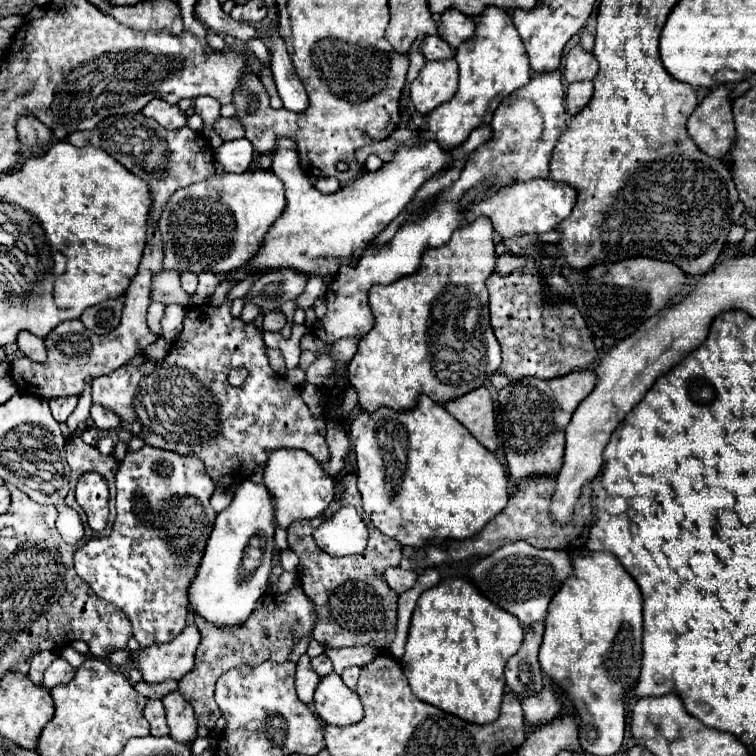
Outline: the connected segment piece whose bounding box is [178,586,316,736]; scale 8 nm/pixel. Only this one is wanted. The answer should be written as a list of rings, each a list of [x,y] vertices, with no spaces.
[[[300,586],[292,588],[288,594],[262,596],[256,602],[256,608],[244,628],[212,628],[210,624],[204,624],[204,620],[196,620],[194,616],[194,624],[202,634],[202,642],[196,652],[194,668],[178,682],[178,692],[192,704],[196,712],[196,718],[200,722],[198,736],[206,736],[220,718],[220,708],[214,700],[216,680],[224,672],[238,666],[258,666],[266,660],[274,660],[278,664],[286,662],[288,654],[300,642],[300,638],[312,634],[314,620],[316,618],[312,614],[312,602],[304,596]]]

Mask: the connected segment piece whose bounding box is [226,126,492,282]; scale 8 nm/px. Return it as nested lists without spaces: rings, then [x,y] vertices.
[[[490,126],[476,128],[464,146],[444,152],[436,142],[426,142],[418,146],[400,146],[394,160],[384,164],[376,172],[364,172],[354,182],[340,188],[334,194],[318,192],[308,176],[302,172],[296,150],[276,150],[272,172],[284,182],[286,188],[286,208],[270,226],[260,244],[258,252],[248,260],[246,266],[226,274],[226,280],[242,282],[250,274],[266,274],[274,270],[296,270],[306,276],[336,276],[344,264],[360,260],[362,252],[372,246],[376,236],[408,206],[416,190],[446,168],[452,160],[466,158],[478,146],[492,138]]]

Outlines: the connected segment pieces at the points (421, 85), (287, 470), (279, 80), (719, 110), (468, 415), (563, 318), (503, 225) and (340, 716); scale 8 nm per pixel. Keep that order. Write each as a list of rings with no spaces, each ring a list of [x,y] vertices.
[[[454,60],[426,62],[410,86],[412,104],[420,114],[428,114],[448,102],[458,90],[458,64]]]
[[[278,448],[272,450],[264,468],[264,486],[274,498],[274,520],[278,528],[288,528],[298,518],[316,518],[334,500],[334,478],[304,450]]]
[[[270,26],[268,40],[270,40],[270,52],[272,52],[272,74],[274,74],[276,90],[284,102],[284,108],[292,112],[304,112],[308,108],[308,94],[294,72],[292,60],[286,52],[282,38],[278,36],[276,26]]]
[[[716,86],[698,104],[686,124],[694,144],[714,158],[724,158],[736,136],[728,94],[726,86]]]
[[[478,388],[462,400],[450,400],[444,406],[468,432],[490,452],[498,450],[496,440],[496,418],[494,418],[494,402],[488,388]]]
[[[498,256],[494,274],[486,280],[490,294],[490,324],[502,348],[500,370],[512,380],[534,376],[550,380],[582,370],[596,360],[594,336],[570,302],[548,302],[536,262],[524,256]]]
[[[530,180],[530,182],[516,182],[508,188],[498,188],[488,194],[486,200],[474,202],[466,208],[466,220],[474,222],[480,216],[488,216],[494,230],[504,238],[522,236],[522,234],[544,234],[554,230],[574,208],[576,204],[576,190],[568,184],[560,184],[554,180]]]
[[[330,672],[328,676],[320,678],[312,704],[314,712],[326,724],[348,726],[356,724],[364,716],[360,698],[354,694],[354,690],[346,688],[346,684],[336,672]]]

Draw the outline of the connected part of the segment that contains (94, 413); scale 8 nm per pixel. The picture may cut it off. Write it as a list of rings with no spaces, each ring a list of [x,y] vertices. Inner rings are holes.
[[[92,404],[90,408],[90,418],[94,420],[94,424],[98,428],[106,428],[106,430],[116,430],[120,428],[120,418],[116,414],[112,414],[110,410],[106,410],[100,404]]]

